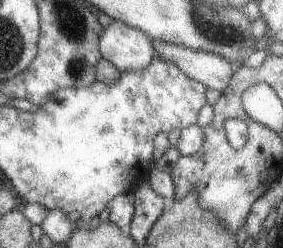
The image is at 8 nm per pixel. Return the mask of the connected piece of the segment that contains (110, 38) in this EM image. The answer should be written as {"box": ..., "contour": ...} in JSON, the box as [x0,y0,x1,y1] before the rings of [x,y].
{"box":[99,21,155,73],"contour":[[[120,21],[103,28],[99,49],[104,60],[121,73],[138,73],[147,69],[155,58],[151,40],[141,30]]]}

